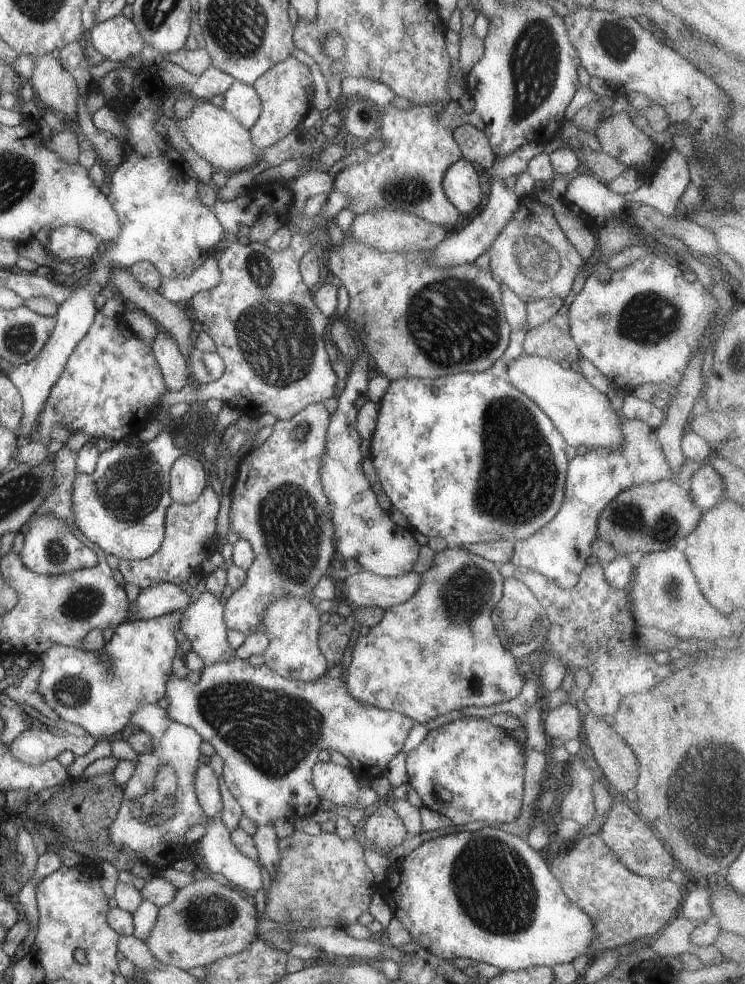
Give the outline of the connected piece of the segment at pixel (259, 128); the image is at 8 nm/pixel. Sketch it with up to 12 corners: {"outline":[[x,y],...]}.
{"outline":[[288,57],[253,85],[262,110],[249,131],[262,150],[312,109],[307,65]]}

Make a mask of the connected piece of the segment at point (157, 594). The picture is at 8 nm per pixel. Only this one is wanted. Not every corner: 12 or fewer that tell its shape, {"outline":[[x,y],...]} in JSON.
{"outline":[[172,583],[150,585],[135,603],[136,618],[185,611],[190,599]]}

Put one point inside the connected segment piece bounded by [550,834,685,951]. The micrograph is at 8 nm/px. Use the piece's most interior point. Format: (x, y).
(624, 907)

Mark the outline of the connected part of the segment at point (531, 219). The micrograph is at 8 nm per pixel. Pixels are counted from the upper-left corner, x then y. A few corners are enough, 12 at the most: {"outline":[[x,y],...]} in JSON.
{"outline":[[520,200],[488,268],[527,302],[564,300],[587,262],[550,207]]}

